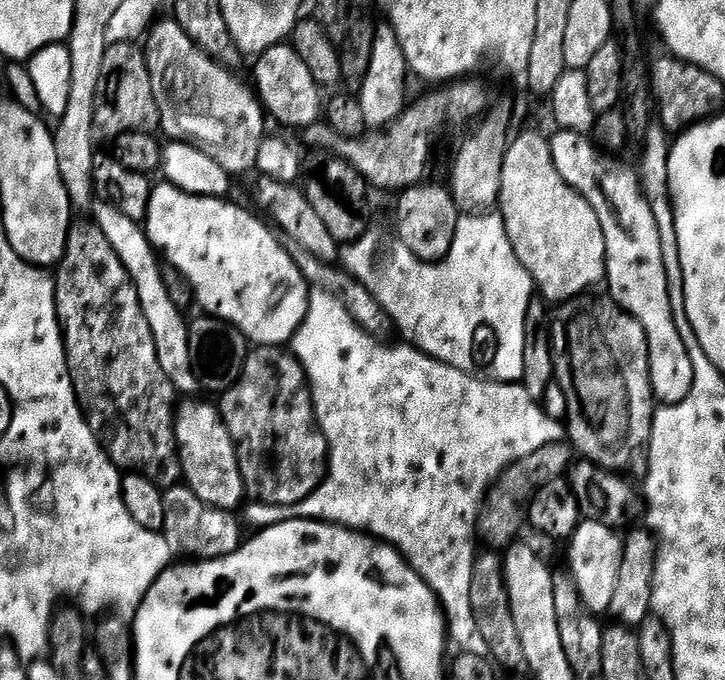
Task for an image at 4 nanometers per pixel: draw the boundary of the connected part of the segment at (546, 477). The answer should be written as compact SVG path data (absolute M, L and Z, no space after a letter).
M567 443L547 444L542 450L534 450L526 458L514 462L492 485L486 497L486 520L488 516L488 545L492 550L504 550L517 539L520 527L526 524L526 506L531 504L537 490L565 475L574 452Z

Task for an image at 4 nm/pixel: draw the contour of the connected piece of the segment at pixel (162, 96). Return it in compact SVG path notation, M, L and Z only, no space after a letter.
M175 18L157 19L146 35L146 55L153 83L154 98L160 111L160 128L176 142L195 142L205 152L223 164L230 174L248 172L258 164L258 153L265 139L264 120L266 112L262 107L257 93L248 88L236 77L235 71L229 70L207 56L201 48L188 37Z

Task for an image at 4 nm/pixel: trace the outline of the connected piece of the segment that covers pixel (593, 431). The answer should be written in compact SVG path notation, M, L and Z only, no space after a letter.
M611 299L598 300L594 304L594 312L592 320L584 307L578 306L579 303L569 302L563 305L560 317L555 317L554 323L550 328L550 351L552 353L552 367L554 369L555 383L560 384L565 398L567 398L566 417L566 436L573 449L580 455L580 453L588 458L595 467L605 469L609 472L618 474L629 474L628 472L643 473L648 467L647 458L647 444L652 439L652 418L654 415L654 397L652 395L652 379L650 378L650 370L648 369L648 339L642 330L640 323L633 318L629 312L624 311L619 304L613 302Z

